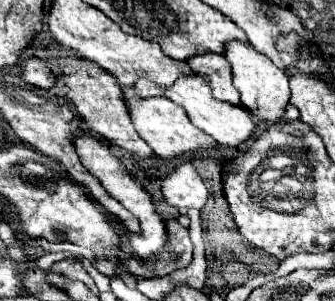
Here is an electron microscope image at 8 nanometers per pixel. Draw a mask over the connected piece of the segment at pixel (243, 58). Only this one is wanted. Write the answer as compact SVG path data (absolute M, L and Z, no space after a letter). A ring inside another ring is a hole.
M226 43L226 59L232 65L234 87L240 93L242 105L266 125L284 125L286 123L284 111L290 101L290 87L286 73L278 69L266 55L258 53L252 45L244 43Z

